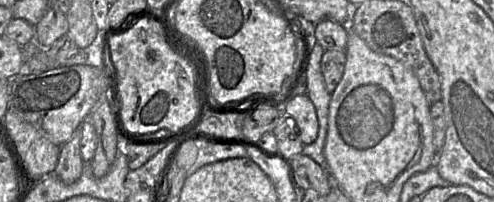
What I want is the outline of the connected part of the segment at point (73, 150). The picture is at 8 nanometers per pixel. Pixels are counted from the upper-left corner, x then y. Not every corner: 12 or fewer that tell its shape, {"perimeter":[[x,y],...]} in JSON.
{"perimeter":[[81,126],[60,147],[54,173],[65,183],[83,171]]}

